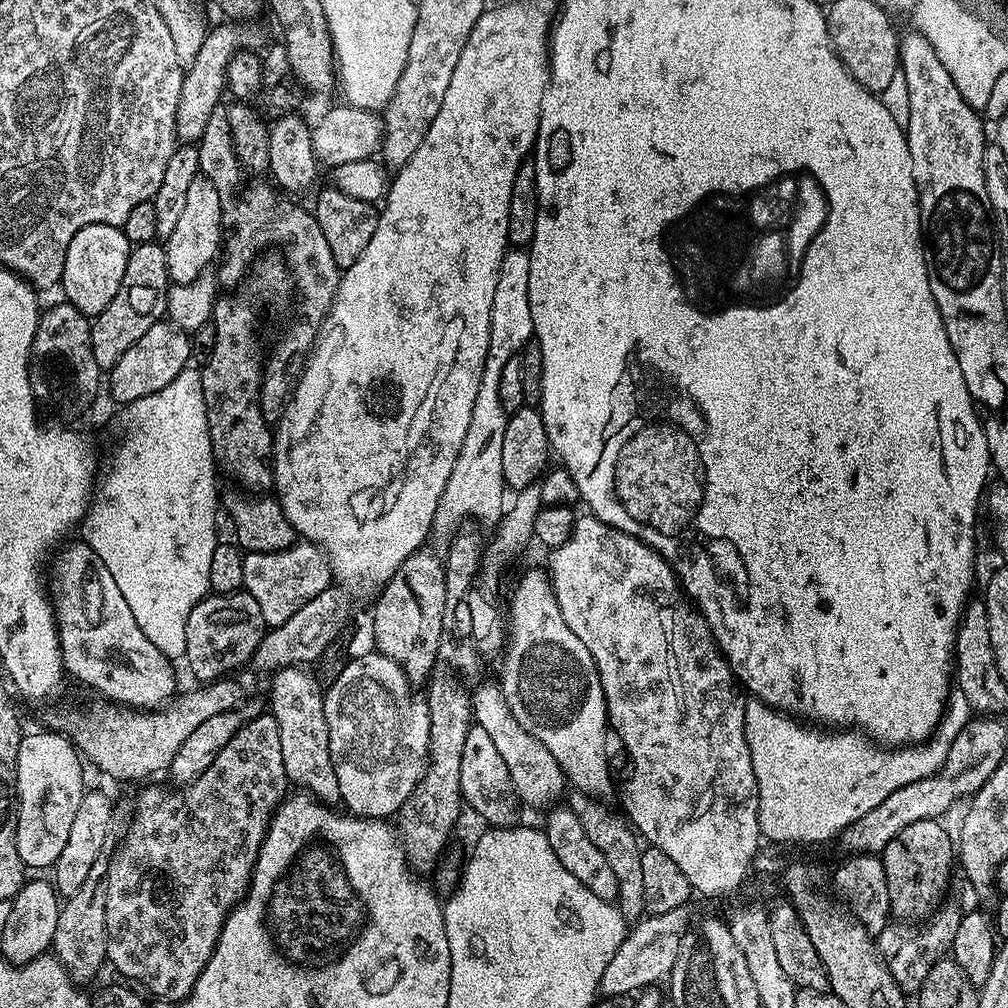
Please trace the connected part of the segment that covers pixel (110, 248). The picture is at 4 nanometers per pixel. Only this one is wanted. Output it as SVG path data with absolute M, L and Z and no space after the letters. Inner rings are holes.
M109 224L82 226L66 250L66 262L62 270L59 287L64 288L63 299L75 306L84 316L95 318L118 294L122 278L126 274L126 262L134 245L128 240L123 227L115 228Z

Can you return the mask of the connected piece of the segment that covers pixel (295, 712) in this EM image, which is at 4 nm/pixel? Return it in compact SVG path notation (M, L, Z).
M307 667L275 669L272 680L272 708L270 715L278 722L278 738L282 742L282 766L286 766L286 774L293 785L301 784L322 804L336 806L341 803L338 790L338 774L334 774L334 766L330 762L330 732L326 730L326 714L324 713L324 692L322 684L311 676Z

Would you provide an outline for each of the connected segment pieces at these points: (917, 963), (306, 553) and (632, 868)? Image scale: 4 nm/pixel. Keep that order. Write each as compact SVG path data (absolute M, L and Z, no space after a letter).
M943 904L929 912L927 917L921 919L915 926L909 926L904 922L890 922L881 932L875 933L876 953L882 957L894 982L898 982L898 986L905 994L919 993L922 982L934 966L934 962L951 953L962 908L956 904Z
M297 542L281 552L250 552L244 557L244 587L258 602L268 628L277 628L310 598L322 594L333 583L332 571L324 551L315 544Z
M579 790L572 792L566 800L567 807L572 809L572 813L582 822L582 830L586 830L590 842L602 850L606 857L606 862L610 862L610 867L614 870L614 875L618 877L618 894L616 900L625 921L635 922L645 915L644 895L642 894L642 840L635 828L628 823L627 819L619 811L607 808L603 799L590 796L586 792Z

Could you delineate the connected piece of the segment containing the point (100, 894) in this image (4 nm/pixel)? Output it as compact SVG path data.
M103 863L94 866L94 870L90 870L90 878L86 878L86 882L82 882L78 894L67 897L59 905L60 913L56 919L54 926L54 938L52 939L51 951L60 959L62 966L71 974L73 981L85 982L84 980L92 980L100 972L100 967L105 967L108 959L108 935L106 934L106 890L108 889L108 881L106 879L106 868Z

